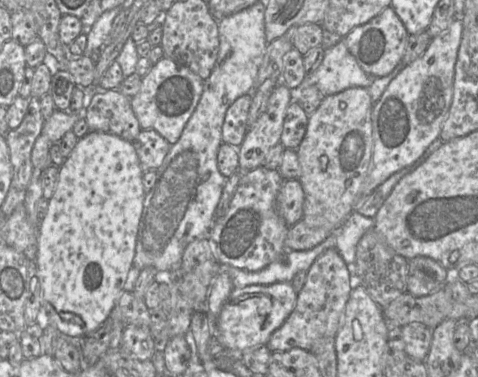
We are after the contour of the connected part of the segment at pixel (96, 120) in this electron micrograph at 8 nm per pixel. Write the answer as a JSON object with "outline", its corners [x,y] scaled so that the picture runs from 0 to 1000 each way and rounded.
{"outline":[[[247,236],[203,241],[178,286],[186,347],[218,350],[278,377],[295,337],[274,281],[274,260]]]}

